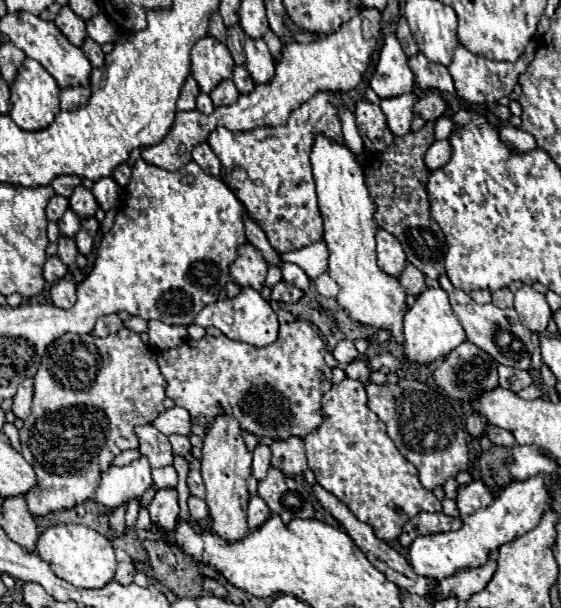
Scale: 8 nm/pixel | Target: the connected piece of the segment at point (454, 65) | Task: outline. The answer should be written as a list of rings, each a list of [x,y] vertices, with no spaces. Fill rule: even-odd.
[[[530,41],[526,51],[524,51],[524,55],[518,61],[514,61],[514,63],[500,63],[500,61],[490,61],[486,57],[474,55],[466,47],[460,45],[456,49],[456,53],[454,53],[454,59],[452,59],[448,71],[450,71],[452,79],[454,79],[454,87],[456,87],[458,97],[462,97],[464,101],[474,103],[474,105],[492,103],[492,101],[498,101],[502,97],[508,97],[512,93],[514,85],[518,83],[518,75],[522,71],[526,71],[530,61],[534,59],[534,53],[536,53],[536,41]]]

